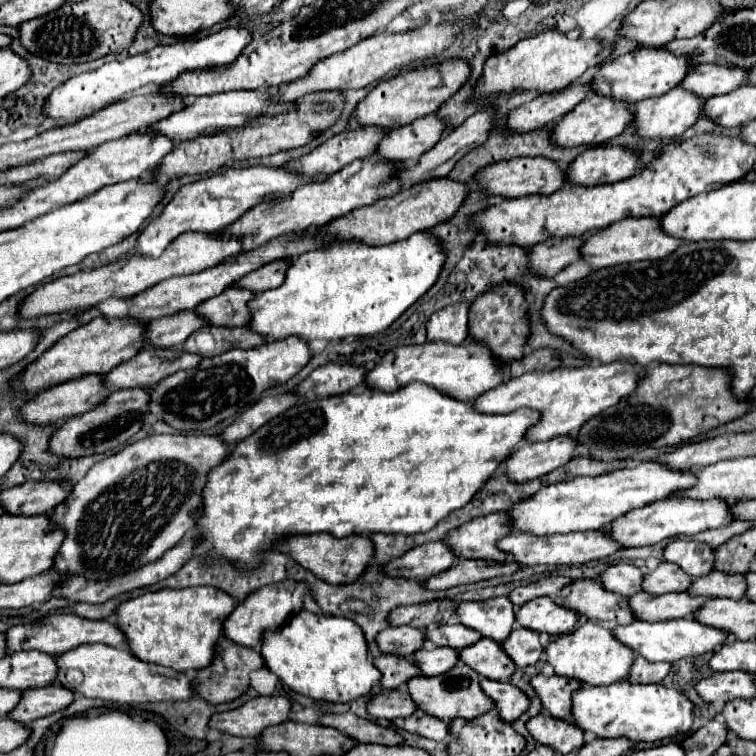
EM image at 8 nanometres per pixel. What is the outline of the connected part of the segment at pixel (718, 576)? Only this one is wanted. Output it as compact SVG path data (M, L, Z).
M712 570L710 574L692 580L692 584L686 592L690 596L742 600L744 592L746 592L746 578L740 574L726 574L726 572Z

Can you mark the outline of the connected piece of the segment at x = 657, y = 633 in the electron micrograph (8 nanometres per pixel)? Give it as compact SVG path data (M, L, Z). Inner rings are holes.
M678 618L678 620L664 620L664 622L634 620L626 626L614 626L612 634L618 642L632 648L638 656L646 658L648 662L676 662L686 656L700 656L704 652L714 650L728 638L726 632L716 632L716 628L708 628L696 622L694 618Z

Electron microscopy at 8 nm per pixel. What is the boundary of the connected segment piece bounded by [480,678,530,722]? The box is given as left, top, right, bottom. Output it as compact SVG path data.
M480 678L480 686L484 694L494 702L494 708L504 722L514 722L522 712L528 710L530 702L526 694L520 692L516 686L488 678Z

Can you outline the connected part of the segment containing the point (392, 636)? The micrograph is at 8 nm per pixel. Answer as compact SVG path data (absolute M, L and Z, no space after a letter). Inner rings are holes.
M388 626L384 628L384 632L376 634L376 644L382 654L410 658L418 648L424 646L424 632L410 626Z

